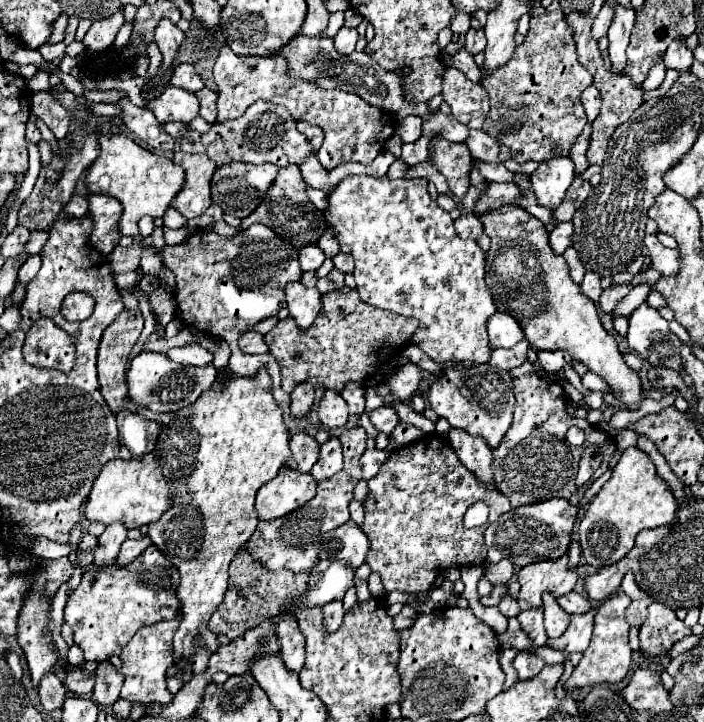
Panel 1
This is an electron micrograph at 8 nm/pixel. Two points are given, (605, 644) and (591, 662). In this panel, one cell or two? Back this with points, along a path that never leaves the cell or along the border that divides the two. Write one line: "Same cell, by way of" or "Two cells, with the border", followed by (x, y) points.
Same cell, by way of (598, 653)

